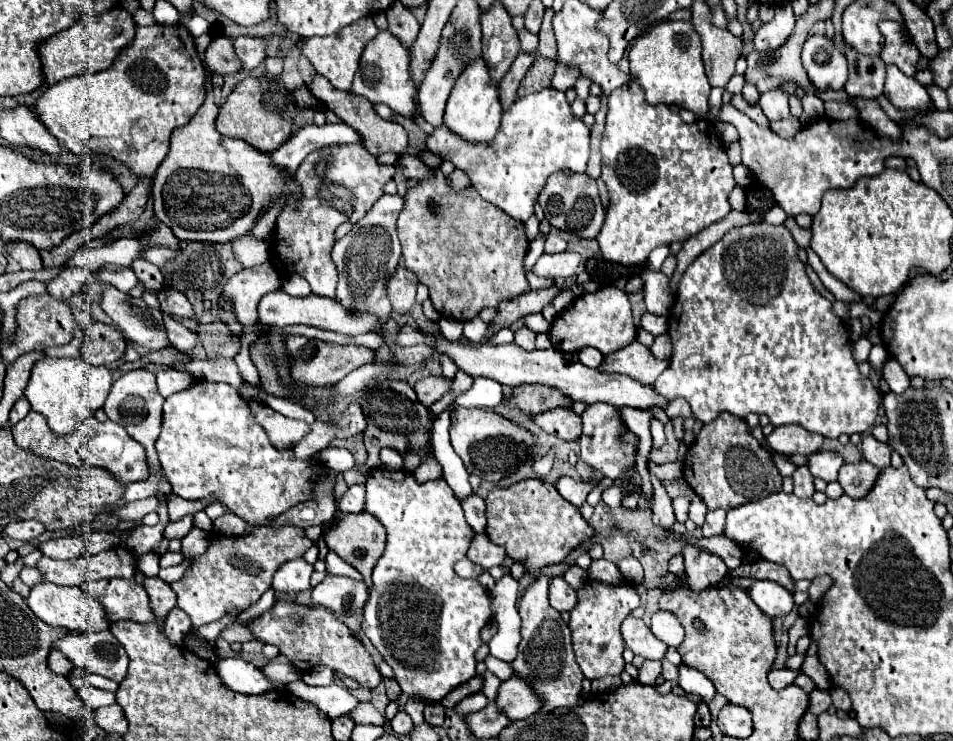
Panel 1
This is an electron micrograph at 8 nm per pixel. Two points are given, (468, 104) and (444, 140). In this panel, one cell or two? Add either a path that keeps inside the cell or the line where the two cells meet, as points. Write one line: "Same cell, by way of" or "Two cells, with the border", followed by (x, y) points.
Two cells, with the border (443, 124), (452, 133), (468, 140), (470, 143), (488, 146), (493, 143), (494, 137), (500, 128), (503, 111)

